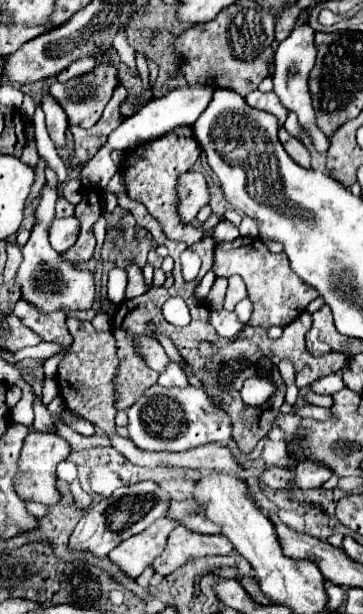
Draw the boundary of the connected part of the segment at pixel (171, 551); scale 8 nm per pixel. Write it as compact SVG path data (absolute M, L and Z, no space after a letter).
M178 526L174 532L170 532L166 550L154 560L154 570L162 576L172 574L192 558L210 556L210 546L216 544L218 548L228 548L226 552L232 552L232 544L222 534L198 534L190 532L186 526Z

